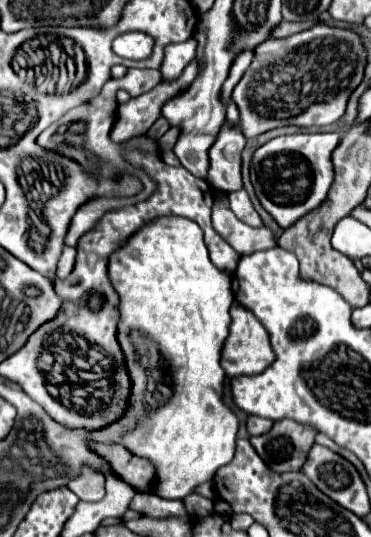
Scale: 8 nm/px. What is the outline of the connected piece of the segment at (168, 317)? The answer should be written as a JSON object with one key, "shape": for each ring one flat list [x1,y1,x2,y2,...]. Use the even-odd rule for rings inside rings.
{"shape":[[158,217,152,223,144,225,136,235,130,237,128,245,124,245,116,253,112,253,108,275,110,275,112,287,120,295,120,315,122,317,120,317,120,323,118,323,118,333,120,333,120,345,122,345,124,355,126,355,128,371,132,373,130,375,132,377,132,397,130,397,130,407,128,407,126,415,118,423,114,423,112,427,106,427,106,429,94,433,92,437,96,441,102,441,102,443,112,443,112,441,122,443,128,449,134,449,134,455,150,459,156,465,156,473,158,473,158,483,154,485,154,493,164,497,164,499,182,499,182,497,194,493,198,485,208,483,218,467,230,463,232,457,234,457,234,449,236,449,236,433,238,433,240,421,238,421,236,413,228,405,224,405,224,401,222,401,226,373,224,373,224,369,220,365,222,345,224,345,224,341,228,337,230,323,232,323,232,317,230,317,230,305,234,301,231,290,232,279,210,261,208,249,206,249,204,241,202,241,202,229,194,221,188,221,188,219,182,219,182,217],[144,341,150,341,152,345,148,347,148,345,144,345]]}

